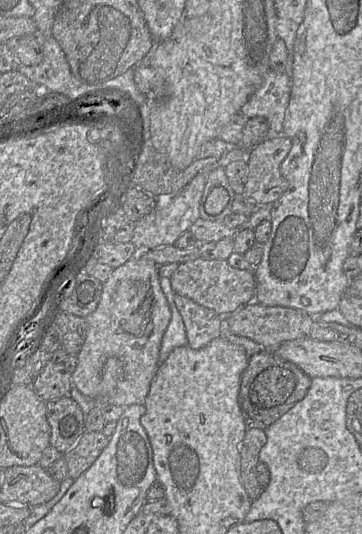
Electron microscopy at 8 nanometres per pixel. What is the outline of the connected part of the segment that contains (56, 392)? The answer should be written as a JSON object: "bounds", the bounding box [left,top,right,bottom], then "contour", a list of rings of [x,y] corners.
{"bounds":[31,361,71,402],"contour":[[[49,361],[31,386],[45,402],[56,400],[70,394],[71,374],[63,363]]]}

